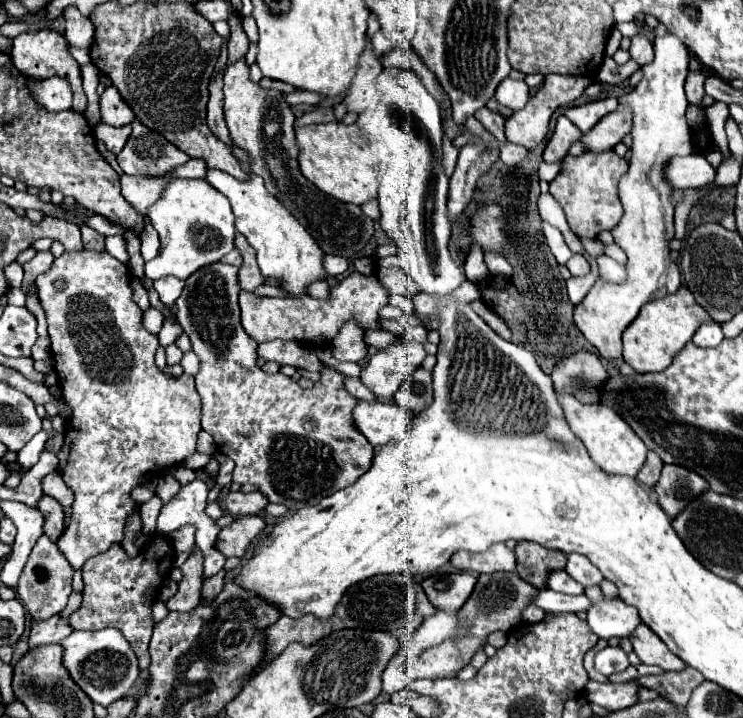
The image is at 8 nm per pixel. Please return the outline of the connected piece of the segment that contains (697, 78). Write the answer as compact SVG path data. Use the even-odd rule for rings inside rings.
M700 70L688 74L688 78L686 78L686 96L688 96L690 104L700 104L702 96L704 96L704 80L706 80L706 76Z

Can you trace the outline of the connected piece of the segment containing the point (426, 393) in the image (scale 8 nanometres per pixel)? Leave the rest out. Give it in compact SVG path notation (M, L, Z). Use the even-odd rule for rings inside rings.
M418 368L402 382L398 394L394 396L396 404L410 412L420 412L432 404L432 372Z

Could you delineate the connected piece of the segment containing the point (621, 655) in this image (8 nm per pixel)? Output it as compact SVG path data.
M607 646L594 657L596 669L606 677L626 670L630 663L628 655L620 646Z

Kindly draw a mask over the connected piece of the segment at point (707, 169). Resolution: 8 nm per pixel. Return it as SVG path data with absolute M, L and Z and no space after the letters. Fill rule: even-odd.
M702 154L674 156L662 170L672 188L698 188L710 184L716 176L716 170Z

